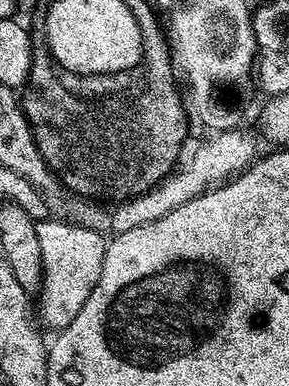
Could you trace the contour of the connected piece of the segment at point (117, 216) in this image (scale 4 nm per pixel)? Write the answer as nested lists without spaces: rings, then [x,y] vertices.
[[[235,127],[211,132],[210,138],[203,145],[196,146],[194,154],[190,158],[187,156],[155,189],[149,189],[138,197],[129,197],[126,201],[117,202],[111,208],[114,210],[106,217],[106,225],[111,229],[111,234],[117,235],[124,231],[132,231],[136,227],[144,227],[144,223],[164,219],[164,215],[196,199],[202,193],[207,192],[209,187],[217,186],[241,173],[242,170],[249,169],[255,161],[259,160],[258,141],[260,142],[260,137],[257,132],[249,133],[248,130],[242,128]]]

